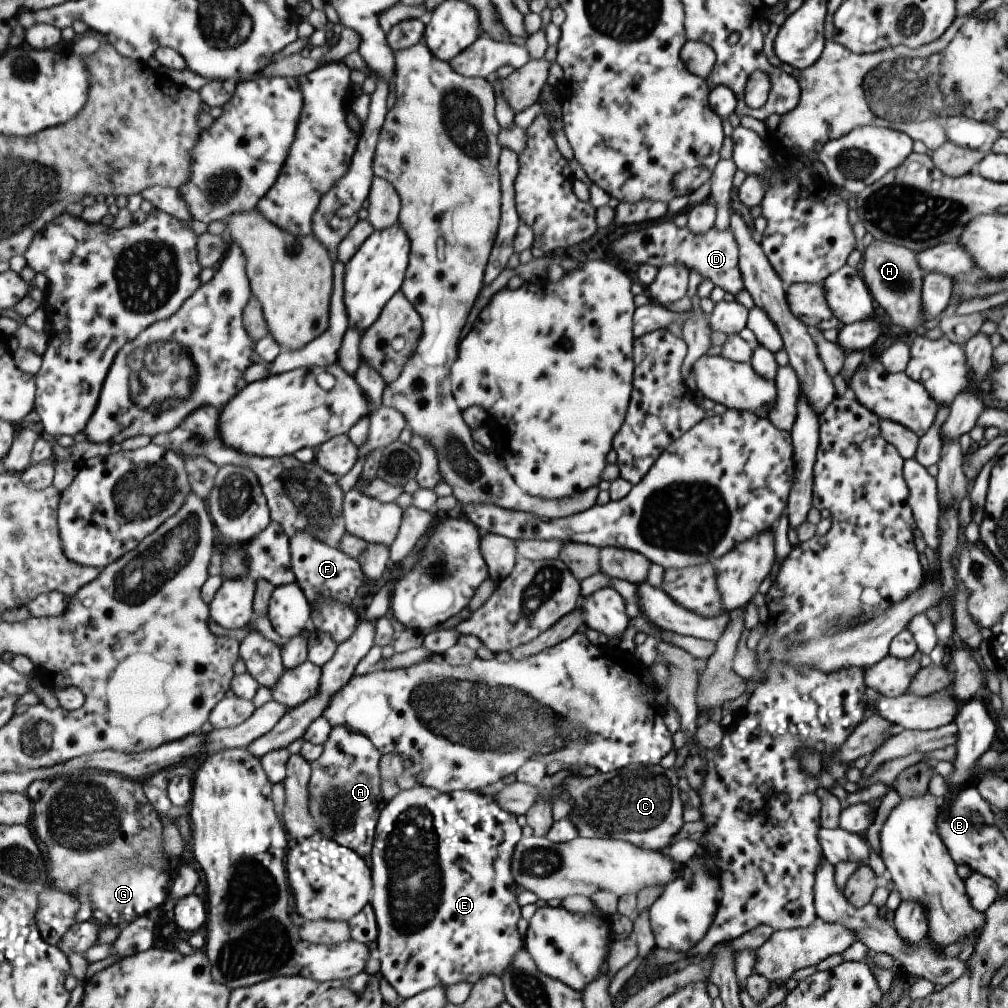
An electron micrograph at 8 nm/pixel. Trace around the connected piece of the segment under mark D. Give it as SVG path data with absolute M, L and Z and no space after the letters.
M671 220L649 222L647 227L621 234L611 244L611 252L622 265L628 262L647 264L659 270L663 266L681 264L687 270L697 270L702 279L709 280L711 284L734 297L744 288L738 270L738 247L729 228L717 230L715 226L711 226L705 234L693 234L691 230L687 230L687 226L678 228Z

